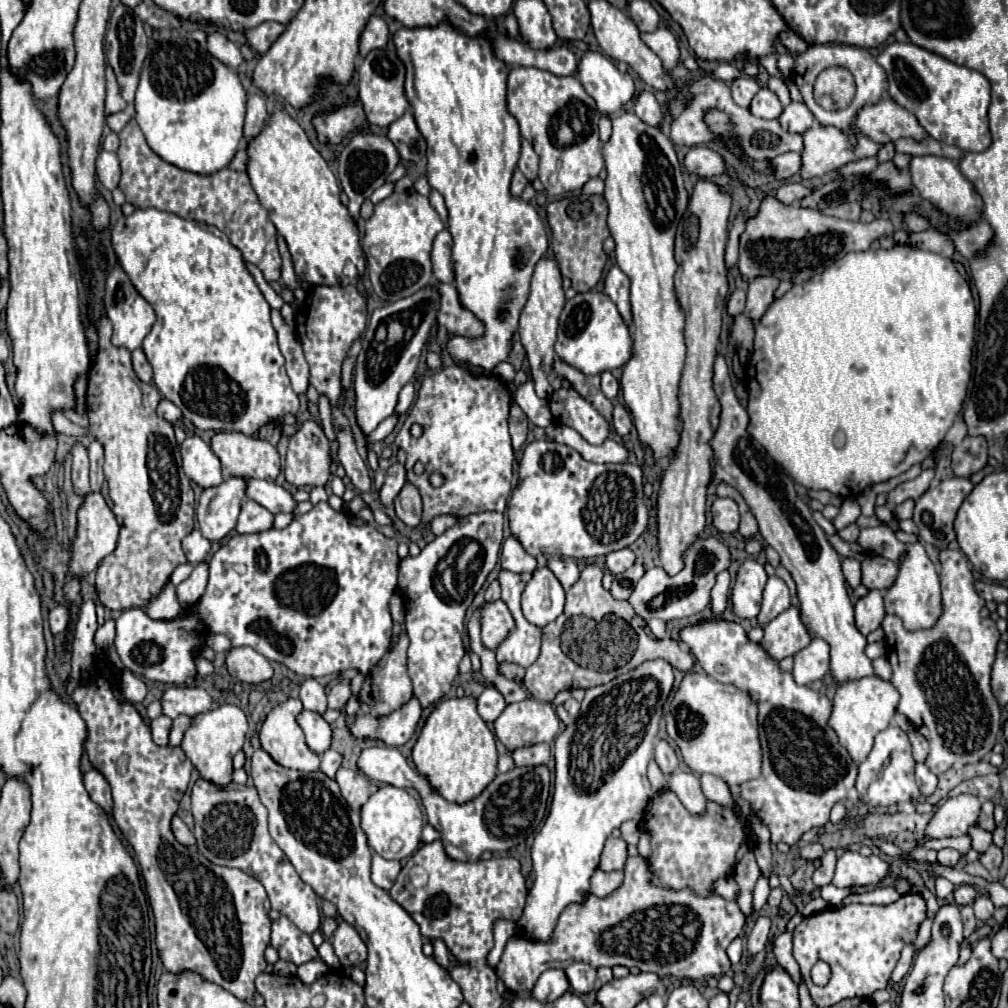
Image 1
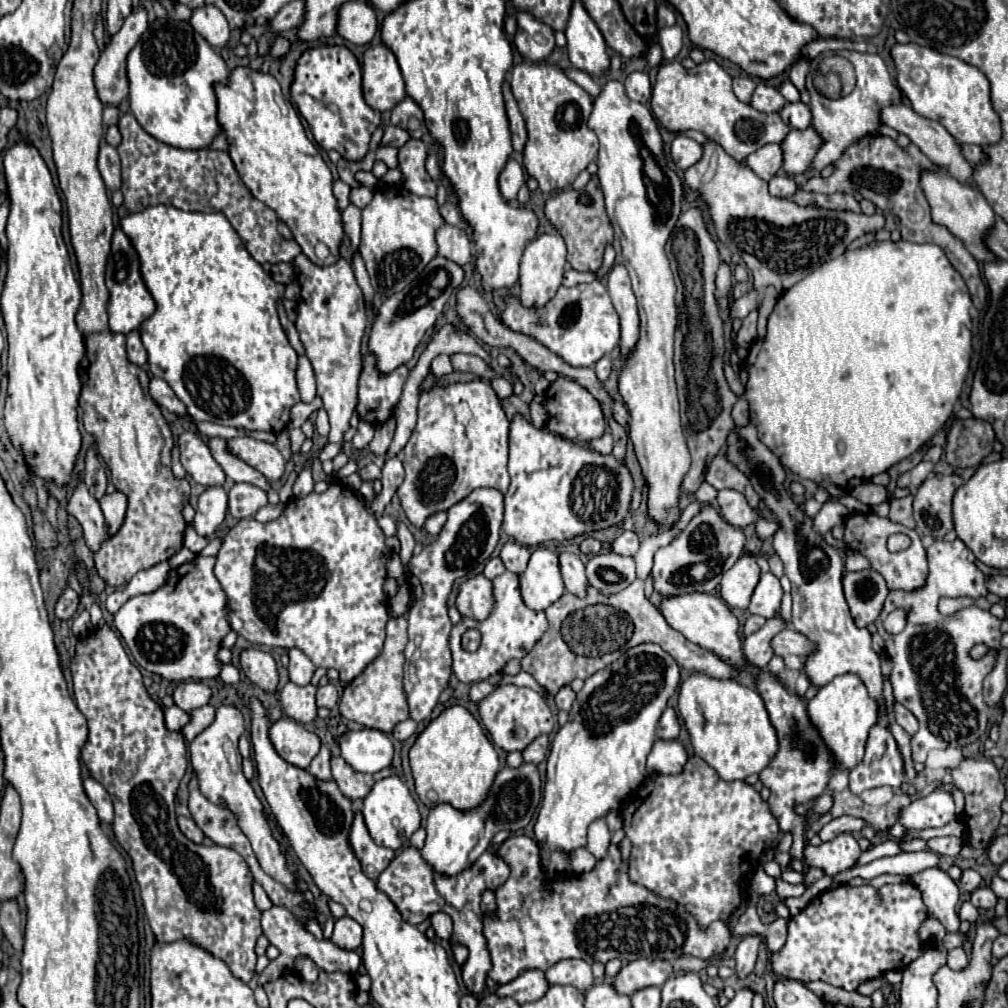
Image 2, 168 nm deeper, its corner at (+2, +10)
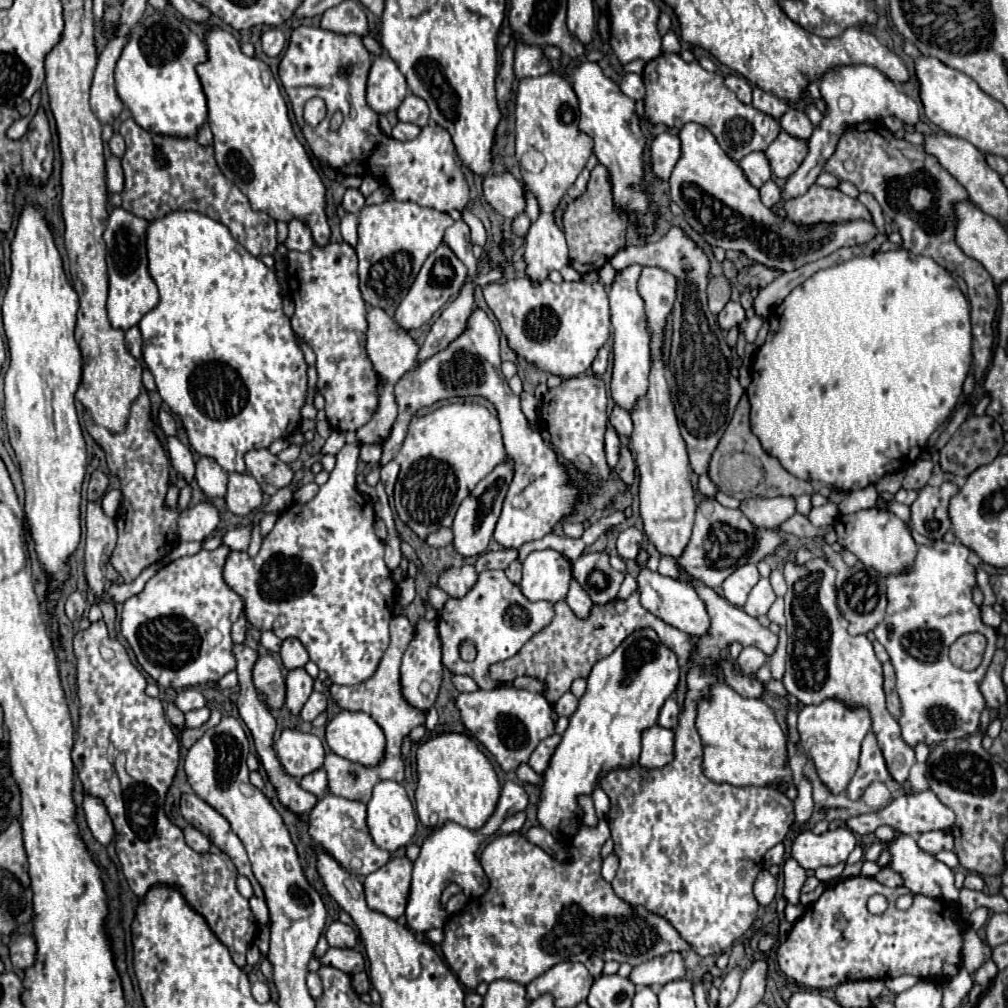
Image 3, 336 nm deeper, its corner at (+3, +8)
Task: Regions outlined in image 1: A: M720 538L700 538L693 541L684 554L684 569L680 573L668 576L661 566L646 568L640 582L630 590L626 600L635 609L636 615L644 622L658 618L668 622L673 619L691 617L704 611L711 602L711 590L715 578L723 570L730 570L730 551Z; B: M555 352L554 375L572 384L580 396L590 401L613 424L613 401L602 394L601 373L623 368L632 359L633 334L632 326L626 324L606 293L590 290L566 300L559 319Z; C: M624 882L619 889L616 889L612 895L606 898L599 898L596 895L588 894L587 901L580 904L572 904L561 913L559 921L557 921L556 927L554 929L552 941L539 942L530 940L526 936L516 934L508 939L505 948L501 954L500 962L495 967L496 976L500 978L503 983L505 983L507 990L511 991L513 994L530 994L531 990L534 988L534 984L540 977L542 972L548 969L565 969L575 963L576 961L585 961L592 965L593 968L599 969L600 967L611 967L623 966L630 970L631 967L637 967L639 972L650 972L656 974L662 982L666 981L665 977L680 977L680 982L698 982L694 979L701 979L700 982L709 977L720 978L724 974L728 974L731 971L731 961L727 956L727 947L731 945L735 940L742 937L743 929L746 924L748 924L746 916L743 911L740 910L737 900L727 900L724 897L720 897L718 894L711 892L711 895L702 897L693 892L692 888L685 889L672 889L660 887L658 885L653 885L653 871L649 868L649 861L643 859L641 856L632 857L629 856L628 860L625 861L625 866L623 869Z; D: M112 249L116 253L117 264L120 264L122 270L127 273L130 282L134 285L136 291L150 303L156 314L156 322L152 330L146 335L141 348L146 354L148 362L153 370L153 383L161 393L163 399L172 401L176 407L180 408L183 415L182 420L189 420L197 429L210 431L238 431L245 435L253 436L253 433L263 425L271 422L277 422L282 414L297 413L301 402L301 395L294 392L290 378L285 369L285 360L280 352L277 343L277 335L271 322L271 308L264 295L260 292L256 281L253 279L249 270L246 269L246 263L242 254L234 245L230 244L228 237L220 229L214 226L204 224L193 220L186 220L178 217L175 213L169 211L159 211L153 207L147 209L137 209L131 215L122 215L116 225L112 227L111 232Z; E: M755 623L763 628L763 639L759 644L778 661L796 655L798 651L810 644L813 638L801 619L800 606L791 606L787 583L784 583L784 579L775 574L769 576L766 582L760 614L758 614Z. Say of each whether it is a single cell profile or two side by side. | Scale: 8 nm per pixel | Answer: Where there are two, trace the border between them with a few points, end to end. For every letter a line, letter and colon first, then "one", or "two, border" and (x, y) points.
A: one
B: two, border (556, 359), (562, 359), (585, 374), (600, 374)
C: one
D: one
E: two, border (790, 606), (776, 616), (762, 627)

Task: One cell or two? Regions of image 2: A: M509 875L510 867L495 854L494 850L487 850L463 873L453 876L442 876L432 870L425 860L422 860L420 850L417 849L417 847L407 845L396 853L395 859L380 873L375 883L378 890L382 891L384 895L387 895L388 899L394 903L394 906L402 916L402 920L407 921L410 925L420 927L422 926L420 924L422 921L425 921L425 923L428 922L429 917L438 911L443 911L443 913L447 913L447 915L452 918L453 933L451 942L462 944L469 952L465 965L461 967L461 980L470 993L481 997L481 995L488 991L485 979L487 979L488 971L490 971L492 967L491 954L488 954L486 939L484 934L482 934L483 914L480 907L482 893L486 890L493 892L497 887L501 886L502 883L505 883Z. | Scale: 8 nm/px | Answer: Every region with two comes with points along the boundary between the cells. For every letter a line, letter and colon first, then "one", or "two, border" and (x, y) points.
A: one

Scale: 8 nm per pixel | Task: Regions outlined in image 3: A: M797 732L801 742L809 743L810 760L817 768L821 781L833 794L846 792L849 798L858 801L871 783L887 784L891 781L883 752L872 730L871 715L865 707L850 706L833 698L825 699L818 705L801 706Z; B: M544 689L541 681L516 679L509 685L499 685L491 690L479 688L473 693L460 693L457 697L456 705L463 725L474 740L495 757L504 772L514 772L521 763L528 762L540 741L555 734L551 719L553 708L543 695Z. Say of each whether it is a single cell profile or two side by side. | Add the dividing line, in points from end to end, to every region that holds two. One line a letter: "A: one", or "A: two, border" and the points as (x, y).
A: two, border (871, 730), (861, 741), (857, 767), (847, 783), (846, 791)
B: two, border (512, 683), (516, 687), (528, 688), (542, 694)

